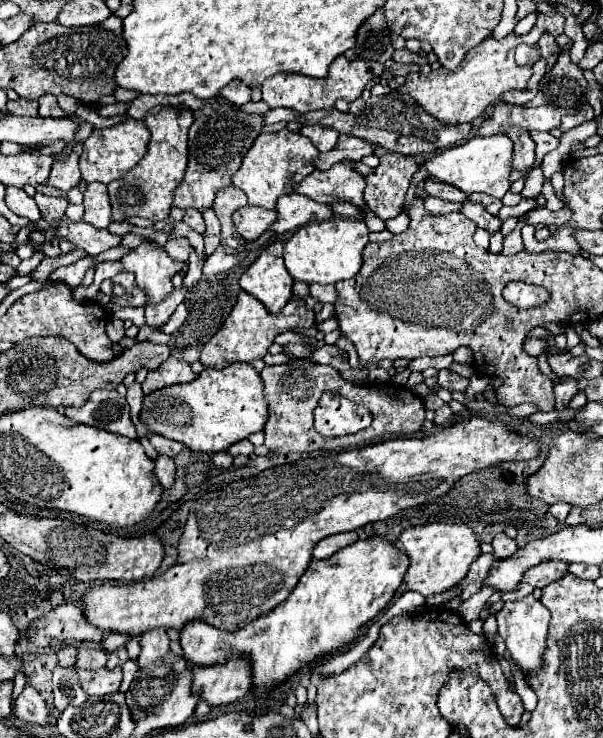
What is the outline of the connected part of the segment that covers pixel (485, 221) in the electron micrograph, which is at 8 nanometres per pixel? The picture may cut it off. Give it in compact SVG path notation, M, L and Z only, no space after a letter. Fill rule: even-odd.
M467 198L465 202L461 202L461 214L465 214L465 216L467 216L469 220L473 220L479 228L485 228L485 230L489 230L489 232L495 232L495 230L501 228L501 218L489 214L489 212L481 206L481 202L473 202L473 200Z

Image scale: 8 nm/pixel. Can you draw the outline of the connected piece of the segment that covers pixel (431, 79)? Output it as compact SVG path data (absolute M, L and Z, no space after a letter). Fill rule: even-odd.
M539 14L537 24L533 30L525 36L507 36L503 40L493 40L491 36L485 38L477 48L473 48L461 66L453 72L447 72L443 68L431 70L429 74L409 74L407 82L403 84L403 92L409 94L429 116L435 120L441 120L445 124L461 124L461 122L471 122L473 118L481 116L485 108L495 104L505 92L509 90L525 90L527 80L531 76L531 68L521 68L515 62L515 46L525 42L525 44L537 44L539 36L543 32L549 32L553 36L559 36L563 32L563 16L543 16Z

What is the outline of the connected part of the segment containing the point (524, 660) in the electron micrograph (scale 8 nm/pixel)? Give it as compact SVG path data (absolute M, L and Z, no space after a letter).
M525 596L515 602L505 602L505 606L497 612L497 624L499 624L499 634L505 638L507 650L513 658L513 662L521 668L525 676L531 676L545 666L545 650L547 650L547 628L549 628L551 614L549 610L535 600L533 596Z

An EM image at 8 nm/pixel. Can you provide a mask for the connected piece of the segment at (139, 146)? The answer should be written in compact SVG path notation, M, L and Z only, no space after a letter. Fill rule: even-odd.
M133 118L123 124L111 126L111 128L95 128L93 134L85 140L83 154L79 158L83 180L111 184L113 180L123 178L125 172L129 172L133 166L137 166L139 160L145 156L149 138L151 138L151 134L149 134L149 128L145 126L145 122L133 120Z

